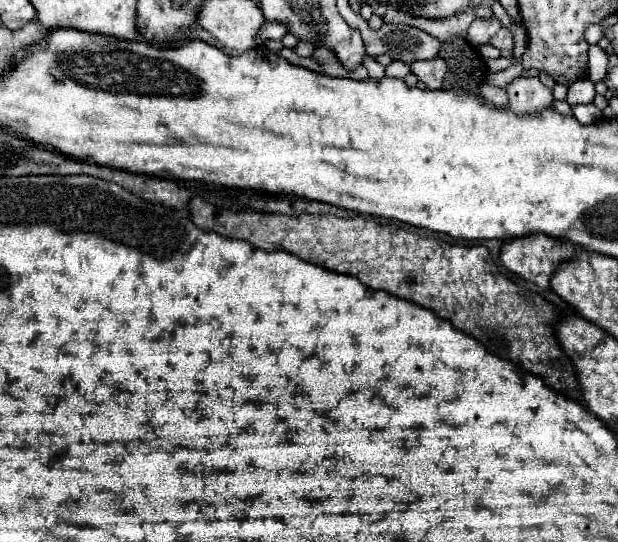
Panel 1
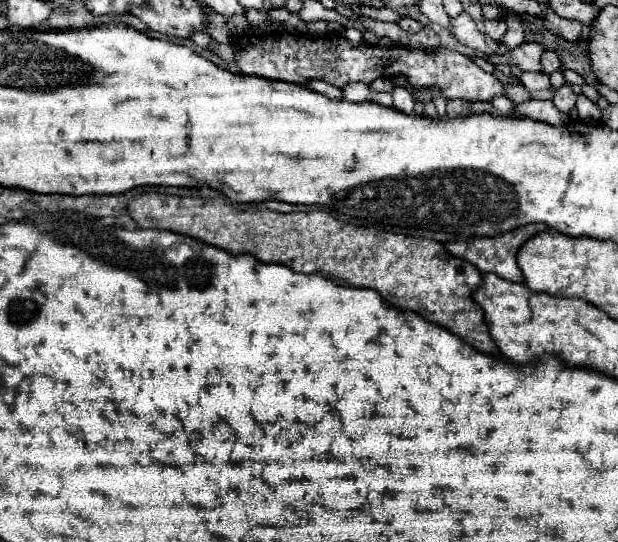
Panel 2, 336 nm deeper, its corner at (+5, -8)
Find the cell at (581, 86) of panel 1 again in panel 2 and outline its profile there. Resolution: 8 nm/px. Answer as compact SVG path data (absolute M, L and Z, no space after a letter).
M563 85L561 89L555 91L553 103L561 113L569 113L575 107L575 101L577 101L577 95L573 93L573 89L569 85Z

